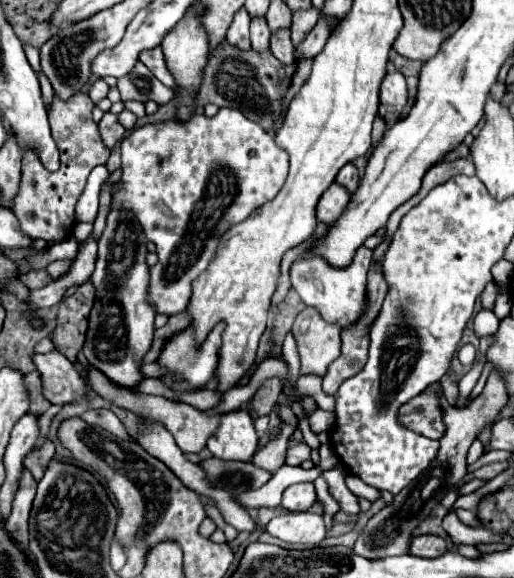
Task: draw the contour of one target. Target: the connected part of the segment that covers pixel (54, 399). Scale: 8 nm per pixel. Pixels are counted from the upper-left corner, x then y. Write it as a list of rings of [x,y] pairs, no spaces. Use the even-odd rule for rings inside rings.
[[[36,353],[34,365],[42,373],[42,393],[50,403],[66,405],[88,397],[86,381],[82,379],[80,371],[66,361],[66,357],[62,357],[62,353]]]

